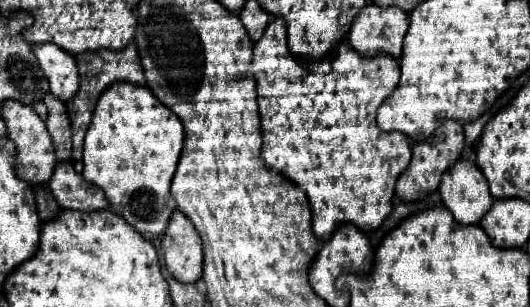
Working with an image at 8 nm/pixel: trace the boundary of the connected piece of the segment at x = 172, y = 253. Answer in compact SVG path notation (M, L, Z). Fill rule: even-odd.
M175 209L161 237L167 271L181 283L195 283L201 277L203 251L193 223Z

